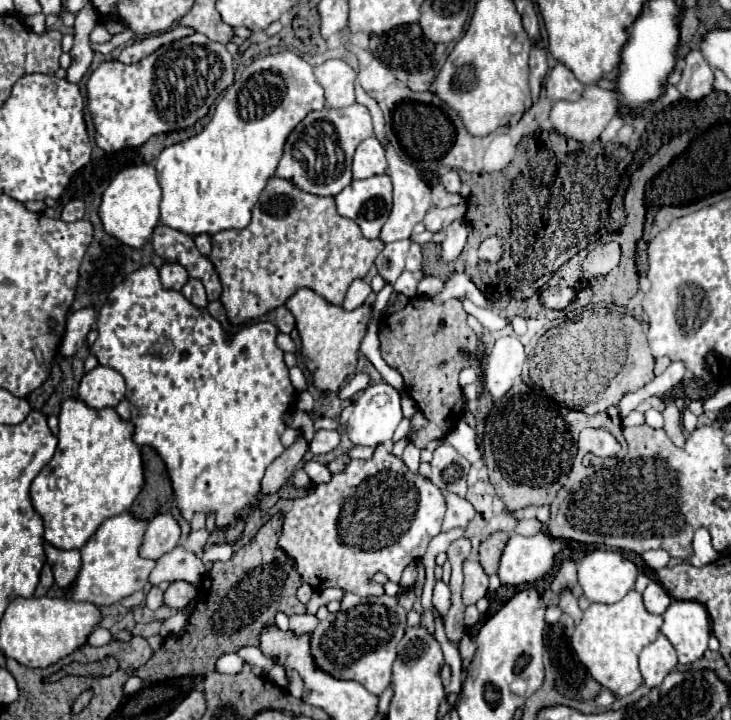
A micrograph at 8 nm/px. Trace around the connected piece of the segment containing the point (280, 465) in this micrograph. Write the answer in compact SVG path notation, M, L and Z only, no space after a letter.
M300 437L292 447L288 447L264 473L264 479L262 479L262 493L264 495L270 495L270 493L276 493L280 487L286 485L286 481L290 479L290 475L294 473L296 465L300 463L302 455L306 453L308 445L304 441L304 437Z

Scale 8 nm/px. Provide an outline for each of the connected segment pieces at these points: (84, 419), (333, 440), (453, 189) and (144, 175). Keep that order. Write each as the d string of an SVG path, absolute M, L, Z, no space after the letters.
M68 399L62 403L56 453L52 461L32 481L30 487L32 505L44 519L44 539L48 543L52 543L58 549L82 549L104 519L120 515L132 507L144 483L140 447L132 441L132 431L132 423L122 421L114 409L96 411L80 399Z
M316 431L314 441L310 443L310 451L314 455L330 453L338 447L338 443L340 443L340 433L338 431Z
M446 171L444 175L442 175L442 183L444 183L444 187L450 191L450 193L458 193L460 191L460 175L458 175L458 171Z
M142 163L122 169L102 195L100 219L104 229L130 247L142 247L160 221L160 195L162 187L158 183L154 165Z

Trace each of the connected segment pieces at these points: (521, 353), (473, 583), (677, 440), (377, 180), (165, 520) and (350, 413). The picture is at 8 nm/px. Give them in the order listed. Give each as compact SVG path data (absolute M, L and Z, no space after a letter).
M516 335L500 337L486 359L486 391L492 399L500 399L512 387L514 379L522 375L526 361L524 345Z
M466 559L464 561L464 591L462 601L464 605L472 605L478 599L482 599L488 591L488 575L480 567L478 561Z
M674 399L666 403L664 409L664 431L672 439L672 443L681 447L684 444L684 433L682 433L682 423L680 423L680 411L674 405Z
M374 175L370 179L354 179L340 195L336 195L336 207L342 217L356 221L362 233L368 237L368 231L380 231L386 223L392 209L392 179L390 175Z
M160 513L148 521L144 543L140 555L148 559L160 559L164 553L172 551L180 539L180 523L172 513Z
M378 383L366 387L352 399L352 403L340 415L340 425L346 429L346 435L354 445L380 445L392 439L400 419L402 419L400 393L388 383Z

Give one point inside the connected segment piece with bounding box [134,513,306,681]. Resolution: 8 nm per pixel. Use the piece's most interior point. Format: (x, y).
(247, 591)

